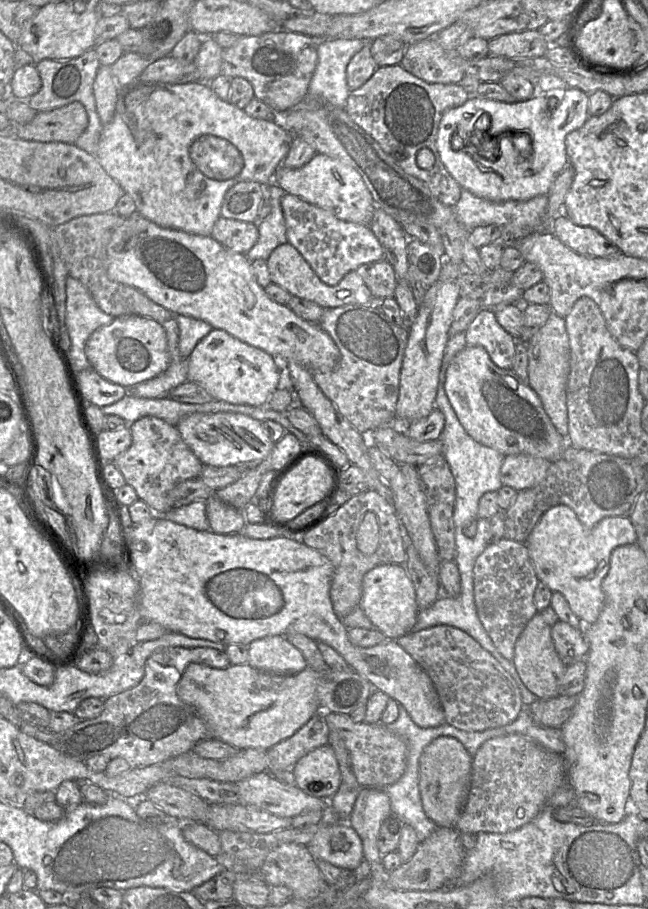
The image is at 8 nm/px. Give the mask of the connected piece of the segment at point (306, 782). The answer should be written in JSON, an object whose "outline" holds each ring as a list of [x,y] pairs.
{"outline":[[[321,746],[302,756],[292,768],[295,785],[305,794],[326,800],[338,791],[342,779],[333,749]]]}

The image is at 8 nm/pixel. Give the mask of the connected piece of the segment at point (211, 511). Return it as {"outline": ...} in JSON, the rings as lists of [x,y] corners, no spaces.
{"outline":[[[214,494],[206,500],[206,517],[210,531],[216,534],[240,533],[246,525],[242,510],[225,504]]]}

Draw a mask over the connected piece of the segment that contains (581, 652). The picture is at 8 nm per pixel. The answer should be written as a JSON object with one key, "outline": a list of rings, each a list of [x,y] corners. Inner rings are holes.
{"outline":[[[559,620],[551,628],[551,637],[559,658],[566,666],[585,660],[589,644],[581,628]]]}

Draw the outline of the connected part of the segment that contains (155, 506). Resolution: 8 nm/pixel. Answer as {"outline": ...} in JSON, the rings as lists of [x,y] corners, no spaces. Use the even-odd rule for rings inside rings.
{"outline":[[[145,416],[128,426],[132,443],[113,463],[126,483],[135,489],[138,499],[146,502],[155,514],[165,514],[171,509],[169,492],[180,482],[198,478],[204,465],[185,444],[177,428],[164,420]]]}

